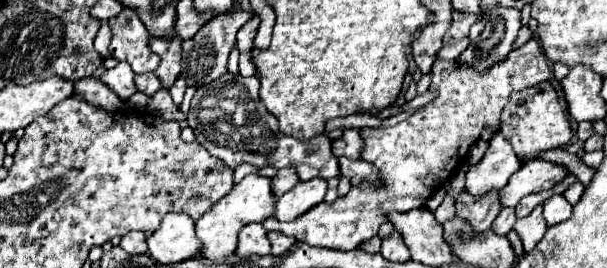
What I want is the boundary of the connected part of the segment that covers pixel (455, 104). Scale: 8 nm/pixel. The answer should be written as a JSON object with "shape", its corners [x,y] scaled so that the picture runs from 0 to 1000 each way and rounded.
{"shape":[[[875,142],[858,179],[842,187],[832,224],[809,246],[796,284],[789,269],[783,269],[776,246],[753,246],[753,224],[720,224],[713,239],[710,284],[713,284],[710,336],[723,343],[720,373],[697,396],[680,433],[674,433],[671,448],[664,448],[664,455],[657,455],[651,470],[641,470],[641,478],[598,478],[595,485],[595,515],[601,530],[598,597],[608,597],[624,634],[628,664],[634,672],[631,701],[624,701],[618,716],[614,709],[598,709],[598,701],[578,701],[568,739],[555,739],[545,761],[529,754],[529,761],[522,761],[519,776],[512,776],[509,791],[502,791],[496,813],[489,813],[483,828],[456,828],[456,813],[450,813],[450,799],[446,799],[446,813],[437,813],[437,828],[433,828],[437,858],[460,858],[470,881],[483,881],[493,903],[502,903],[509,918],[526,918],[526,925],[549,925],[549,933],[591,925],[595,903],[618,881],[624,843],[631,828],[638,828],[634,784],[674,791],[677,776],[700,769],[700,754],[710,739],[710,724],[720,701],[733,694],[743,672],[743,657],[763,619],[763,597],[766,597],[773,552],[792,515],[796,478],[802,478],[802,470],[812,478],[812,485],[822,478],[822,433],[825,433],[829,396],[839,381],[839,358],[845,343],[862,336],[862,328],[871,328],[871,321],[881,321],[888,306],[904,299],[908,291],[908,246],[904,246],[898,201],[891,194],[885,149]]]}

